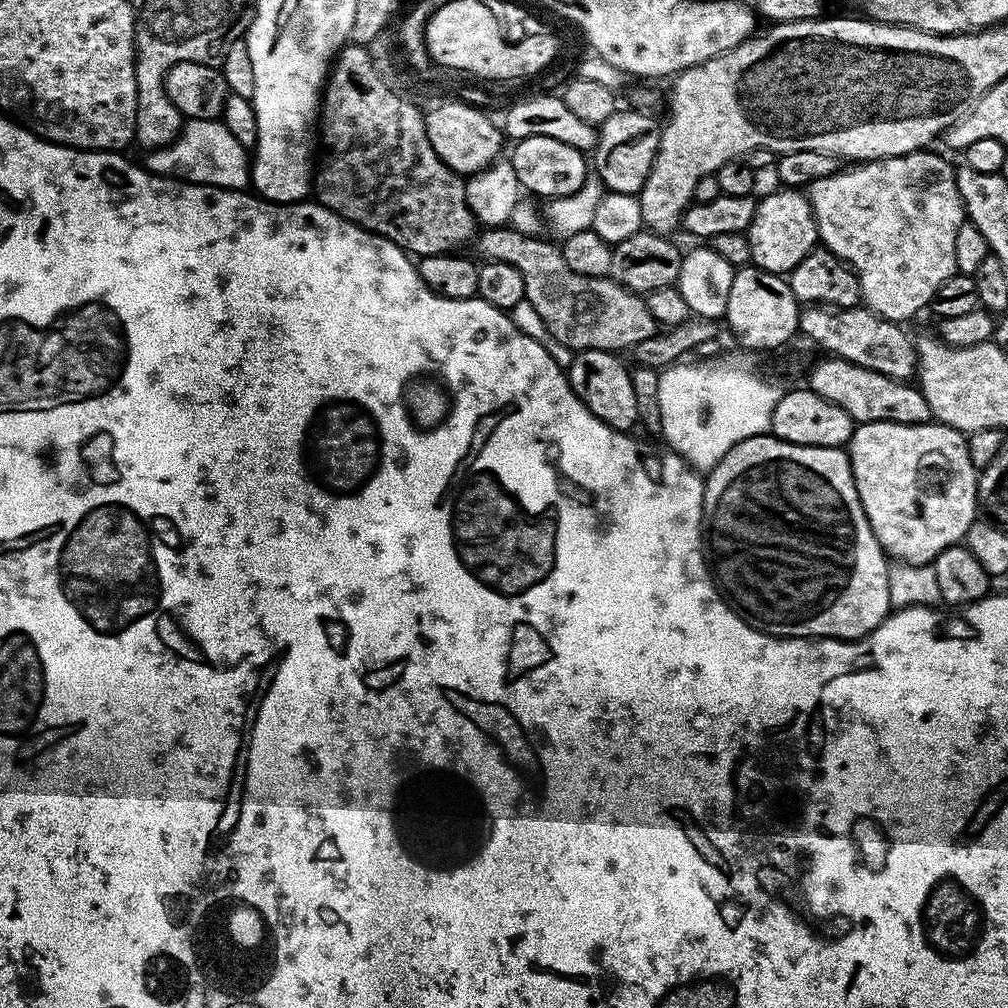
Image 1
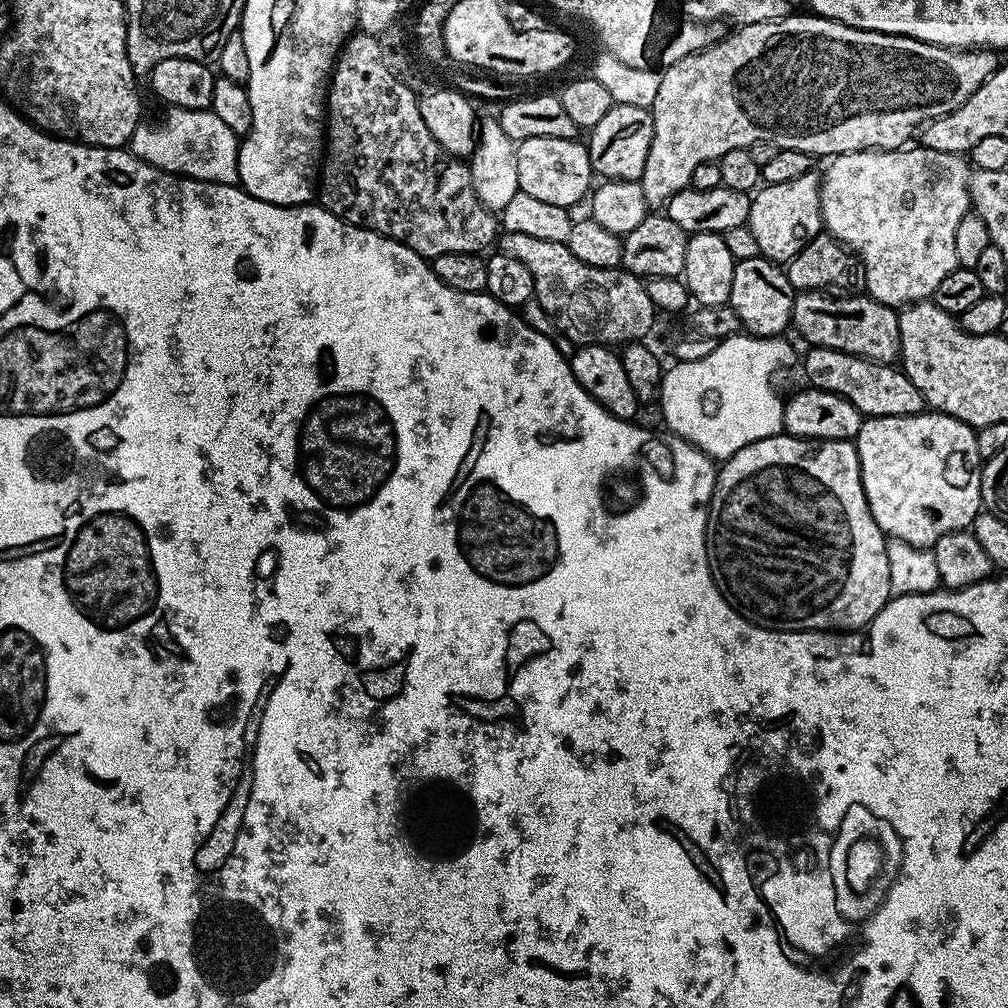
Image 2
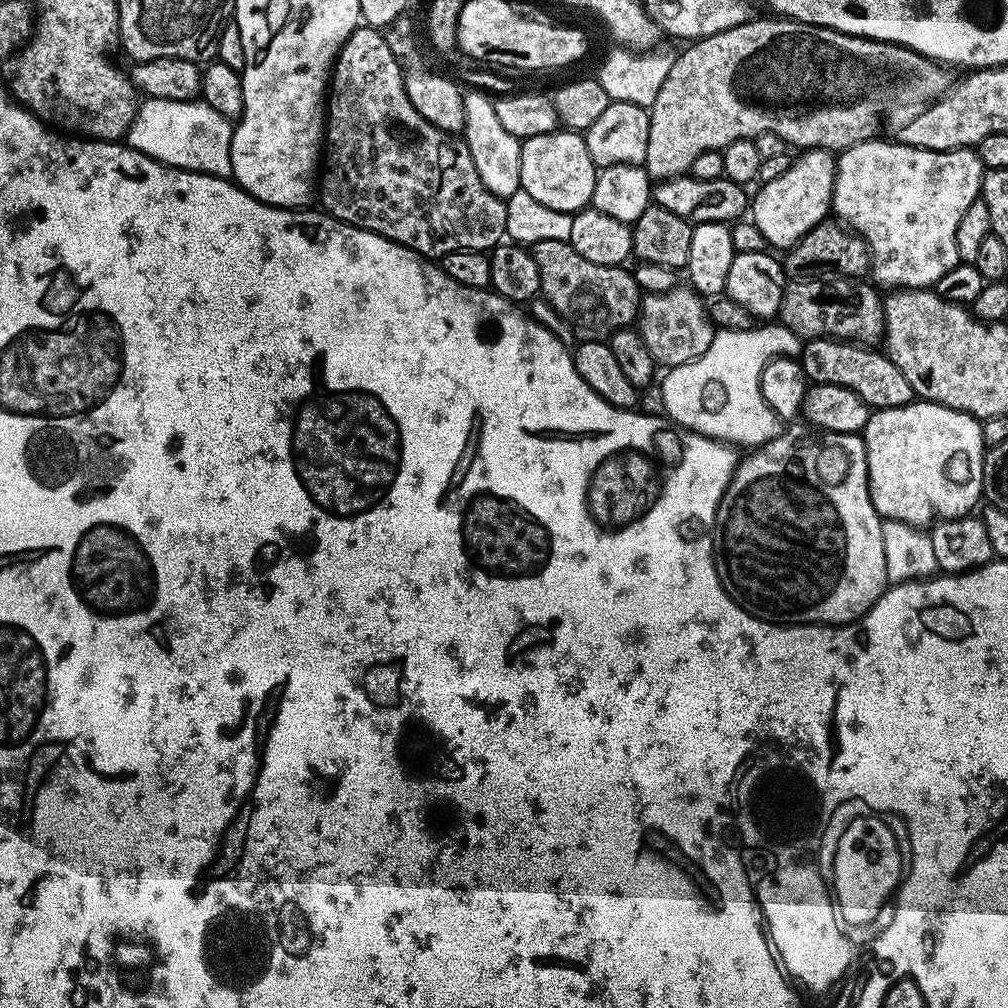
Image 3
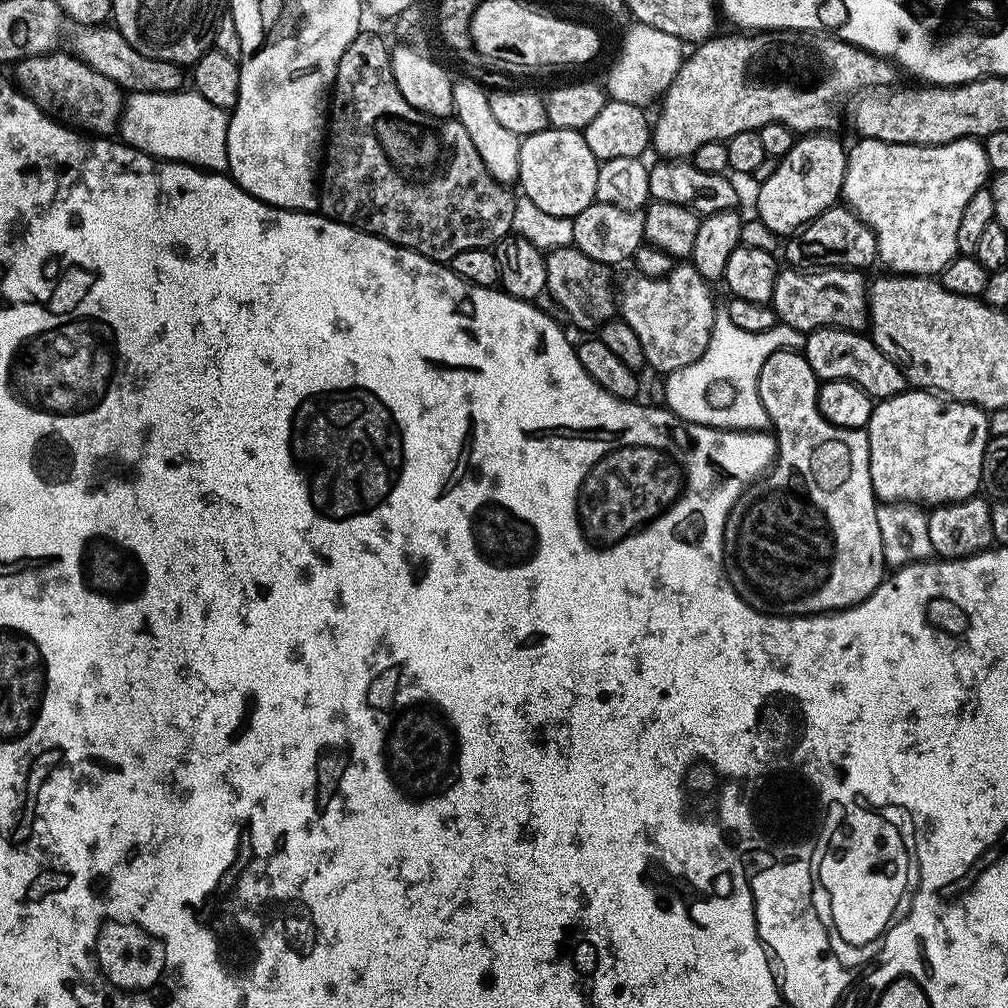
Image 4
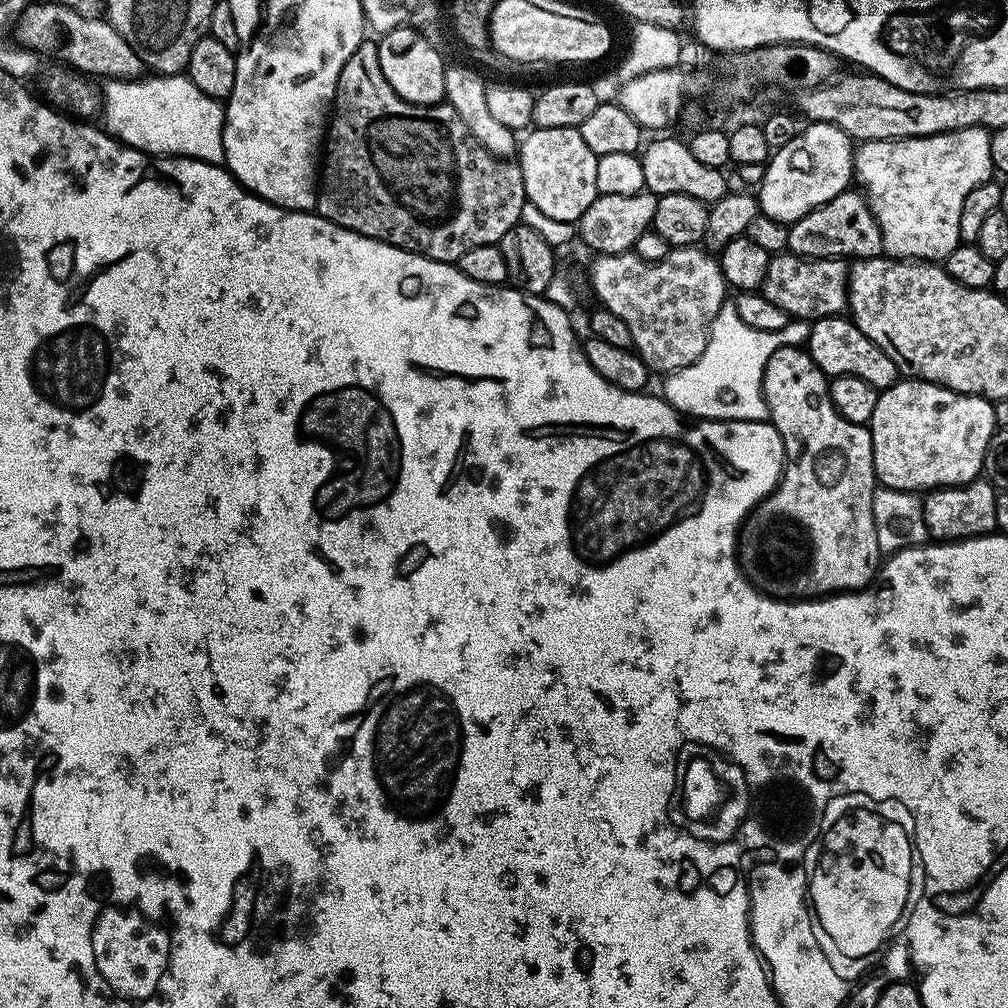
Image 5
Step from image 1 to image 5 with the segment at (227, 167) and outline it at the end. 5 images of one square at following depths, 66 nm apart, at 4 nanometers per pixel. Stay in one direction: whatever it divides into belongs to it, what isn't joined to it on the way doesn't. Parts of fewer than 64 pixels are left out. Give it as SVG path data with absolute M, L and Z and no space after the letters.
M152 74L138 80L109 79L105 84L102 124L120 143L154 156L189 156L207 164L224 164L225 105L202 94L187 75Z

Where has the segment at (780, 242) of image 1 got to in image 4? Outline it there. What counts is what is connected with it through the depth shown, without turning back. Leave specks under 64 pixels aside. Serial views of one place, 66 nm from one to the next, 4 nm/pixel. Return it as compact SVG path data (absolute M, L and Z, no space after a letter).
M804 134L797 139L795 146L790 150L790 154L779 157L779 164L777 169L771 174L770 178L766 181L762 181L758 184L756 189L756 212L755 215L762 222L766 222L766 226L770 226L770 230L774 230L776 235L784 238L793 232L797 232L798 229L804 227L804 225L809 224L814 217L818 214L822 214L828 208L833 207L841 199L842 193L844 191L844 175L846 174L846 162L848 161L848 153L846 151L845 145L840 145L838 141L835 140L835 135L832 134Z

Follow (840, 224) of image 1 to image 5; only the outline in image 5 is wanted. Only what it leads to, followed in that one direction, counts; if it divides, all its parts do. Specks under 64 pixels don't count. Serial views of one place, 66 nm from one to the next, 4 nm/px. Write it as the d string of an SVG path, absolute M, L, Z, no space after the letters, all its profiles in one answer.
M955 128L933 136L905 140L866 140L854 152L854 176L868 198L872 213L882 230L884 252L898 260L942 262L962 242L958 221L962 202L974 186L993 179L992 138L987 128Z

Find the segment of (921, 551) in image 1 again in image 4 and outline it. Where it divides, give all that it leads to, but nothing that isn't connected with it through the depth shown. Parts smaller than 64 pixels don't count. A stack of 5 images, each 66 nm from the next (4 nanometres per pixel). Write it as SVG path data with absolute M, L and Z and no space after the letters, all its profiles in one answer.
M906 390L873 407L866 429L870 454L870 482L877 501L885 504L939 506L977 495L982 488L984 451L989 442L988 412L977 404L949 400L931 390Z

